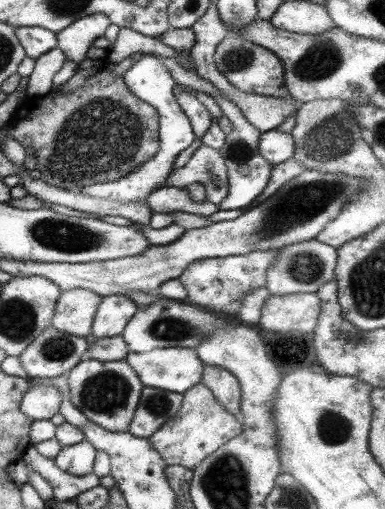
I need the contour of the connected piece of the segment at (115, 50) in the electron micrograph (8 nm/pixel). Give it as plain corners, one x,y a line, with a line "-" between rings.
119,28
116,40
110,52
106,53
105,59
114,65
135,53
152,53
152,55
170,58
178,55
178,52
157,41
156,38
145,37
128,28

